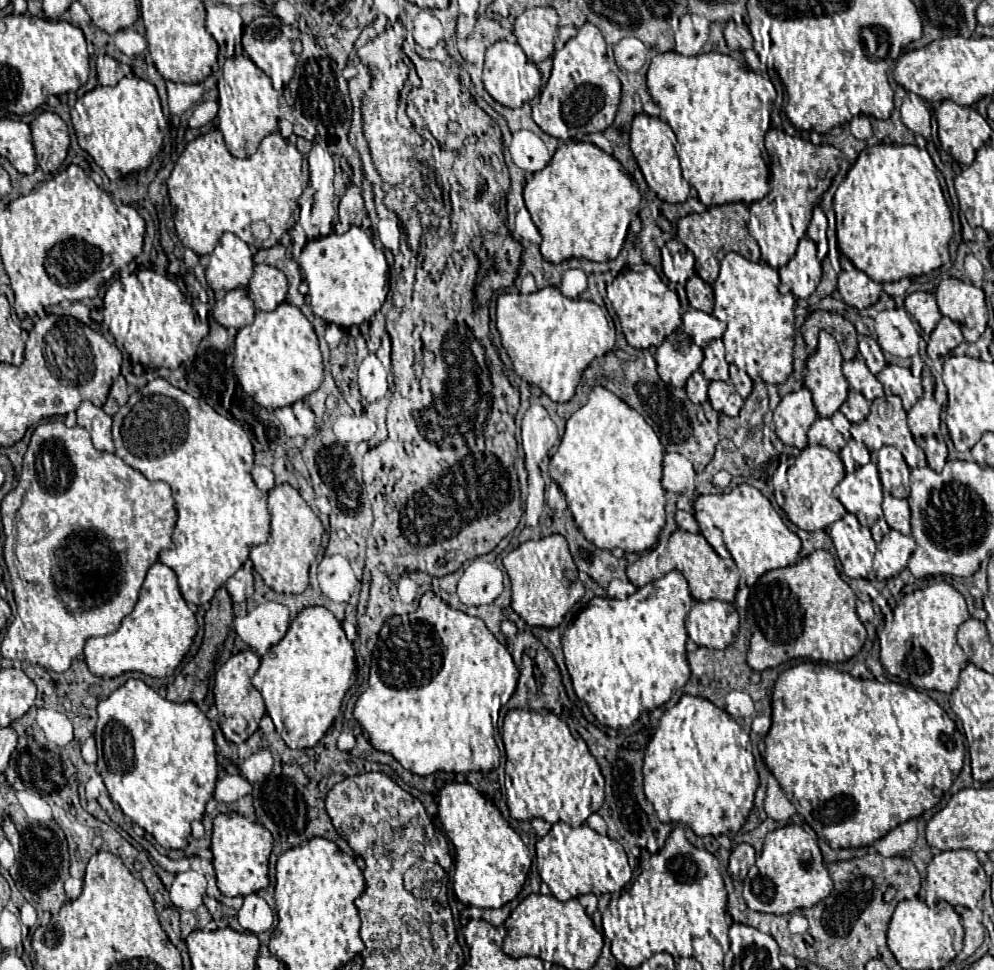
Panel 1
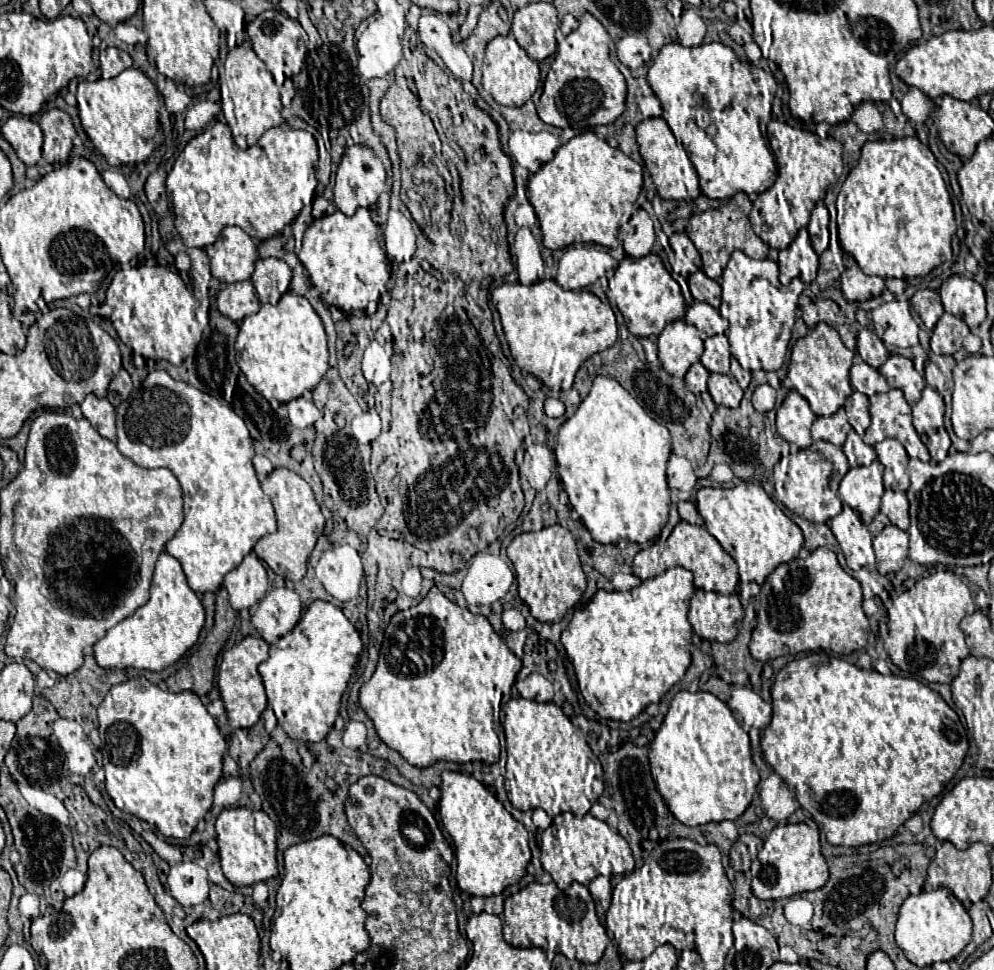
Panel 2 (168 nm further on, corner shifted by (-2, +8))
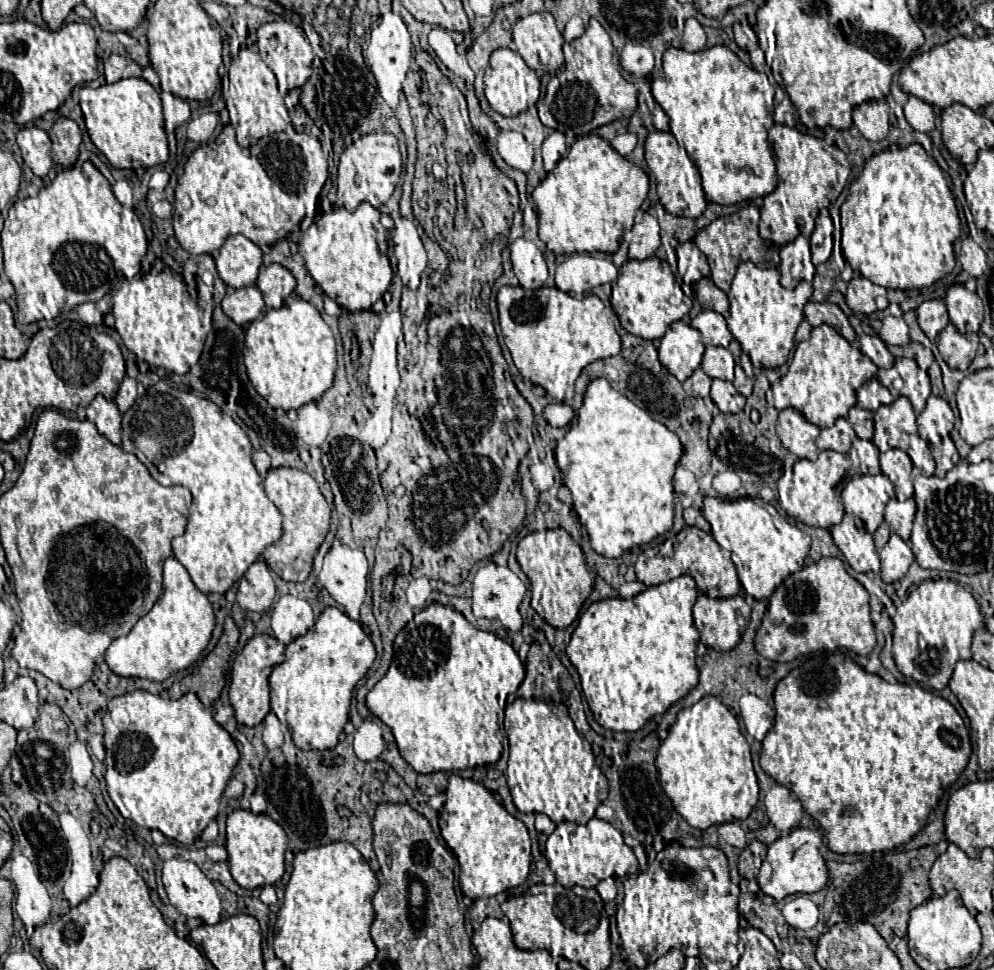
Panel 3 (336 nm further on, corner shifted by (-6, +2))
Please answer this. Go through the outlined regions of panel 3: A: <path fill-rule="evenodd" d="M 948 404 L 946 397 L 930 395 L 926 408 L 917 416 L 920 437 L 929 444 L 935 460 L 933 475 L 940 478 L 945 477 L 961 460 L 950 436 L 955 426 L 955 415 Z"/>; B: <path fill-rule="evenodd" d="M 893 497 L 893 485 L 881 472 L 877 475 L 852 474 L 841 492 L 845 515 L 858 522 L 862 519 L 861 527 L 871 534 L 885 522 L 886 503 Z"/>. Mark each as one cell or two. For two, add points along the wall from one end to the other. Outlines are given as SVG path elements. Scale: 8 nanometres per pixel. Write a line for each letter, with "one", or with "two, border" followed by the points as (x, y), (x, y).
A: one
B: one

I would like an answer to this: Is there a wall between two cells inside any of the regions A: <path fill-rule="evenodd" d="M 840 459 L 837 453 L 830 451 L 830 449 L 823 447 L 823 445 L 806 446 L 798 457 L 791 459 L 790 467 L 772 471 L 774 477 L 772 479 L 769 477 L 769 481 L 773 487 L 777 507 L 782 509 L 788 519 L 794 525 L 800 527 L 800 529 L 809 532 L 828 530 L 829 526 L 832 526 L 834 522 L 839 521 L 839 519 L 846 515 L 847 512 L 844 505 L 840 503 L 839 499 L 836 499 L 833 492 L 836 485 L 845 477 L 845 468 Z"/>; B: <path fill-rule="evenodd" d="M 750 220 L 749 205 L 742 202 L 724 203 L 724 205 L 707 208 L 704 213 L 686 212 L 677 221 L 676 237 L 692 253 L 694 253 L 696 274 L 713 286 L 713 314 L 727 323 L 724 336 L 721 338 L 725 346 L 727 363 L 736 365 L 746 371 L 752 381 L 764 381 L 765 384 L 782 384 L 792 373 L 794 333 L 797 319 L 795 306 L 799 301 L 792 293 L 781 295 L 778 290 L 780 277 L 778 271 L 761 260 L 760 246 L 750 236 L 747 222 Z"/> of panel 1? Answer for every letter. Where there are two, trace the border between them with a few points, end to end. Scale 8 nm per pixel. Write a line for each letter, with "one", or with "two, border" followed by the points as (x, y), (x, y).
A: one
B: two, border (761, 261), (753, 262), (738, 252), (731, 251), (719, 263), (718, 276), (713, 285)

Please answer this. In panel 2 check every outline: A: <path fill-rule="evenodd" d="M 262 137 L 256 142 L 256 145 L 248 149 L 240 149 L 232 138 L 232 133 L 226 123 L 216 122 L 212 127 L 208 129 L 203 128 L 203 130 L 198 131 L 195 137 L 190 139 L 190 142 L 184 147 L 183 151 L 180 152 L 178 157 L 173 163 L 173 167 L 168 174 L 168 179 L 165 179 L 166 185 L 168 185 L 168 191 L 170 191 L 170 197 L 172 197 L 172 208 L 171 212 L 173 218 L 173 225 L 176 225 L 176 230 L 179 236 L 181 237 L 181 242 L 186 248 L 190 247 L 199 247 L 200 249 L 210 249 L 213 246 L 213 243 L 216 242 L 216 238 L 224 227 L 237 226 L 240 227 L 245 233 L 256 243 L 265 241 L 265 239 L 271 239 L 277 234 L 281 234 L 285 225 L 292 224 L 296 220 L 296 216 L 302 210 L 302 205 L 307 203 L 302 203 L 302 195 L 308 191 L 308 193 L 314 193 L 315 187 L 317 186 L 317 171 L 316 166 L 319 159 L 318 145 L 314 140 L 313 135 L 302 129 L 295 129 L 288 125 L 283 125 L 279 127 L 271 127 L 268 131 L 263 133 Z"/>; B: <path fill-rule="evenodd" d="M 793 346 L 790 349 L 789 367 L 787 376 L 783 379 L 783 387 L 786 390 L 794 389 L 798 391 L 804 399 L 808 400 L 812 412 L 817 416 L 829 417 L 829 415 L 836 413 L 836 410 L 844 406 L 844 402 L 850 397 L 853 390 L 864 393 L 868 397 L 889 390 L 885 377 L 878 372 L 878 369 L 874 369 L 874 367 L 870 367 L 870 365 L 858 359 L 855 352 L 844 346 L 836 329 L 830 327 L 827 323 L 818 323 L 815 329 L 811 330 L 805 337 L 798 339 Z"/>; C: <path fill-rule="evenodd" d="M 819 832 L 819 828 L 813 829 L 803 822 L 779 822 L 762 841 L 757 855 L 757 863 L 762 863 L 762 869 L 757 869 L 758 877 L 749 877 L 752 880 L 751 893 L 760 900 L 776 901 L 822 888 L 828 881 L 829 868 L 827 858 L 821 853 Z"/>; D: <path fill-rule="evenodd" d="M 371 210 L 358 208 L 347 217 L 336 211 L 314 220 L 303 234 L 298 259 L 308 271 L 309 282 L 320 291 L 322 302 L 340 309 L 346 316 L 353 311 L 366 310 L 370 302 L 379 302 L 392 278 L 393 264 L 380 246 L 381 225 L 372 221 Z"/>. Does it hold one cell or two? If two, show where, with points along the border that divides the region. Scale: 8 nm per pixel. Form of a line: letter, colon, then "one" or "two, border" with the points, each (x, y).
A: one
B: two, border (857, 358), (849, 367), (848, 372), (849, 381), (853, 389)
C: one
D: one

